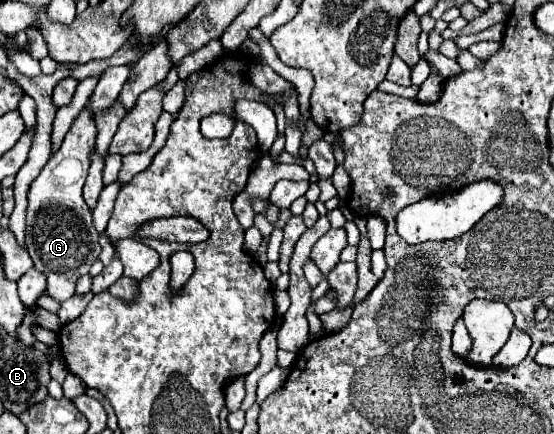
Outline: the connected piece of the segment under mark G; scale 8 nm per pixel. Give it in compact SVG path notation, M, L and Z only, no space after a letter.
M84 111L74 119L70 131L64 137L64 143L50 157L28 191L26 249L34 261L34 267L48 279L48 295L58 301L66 301L74 295L78 277L86 275L90 265L100 255L98 231L92 225L92 213L82 197L82 187L90 167L90 155L94 151L94 137L94 119Z

